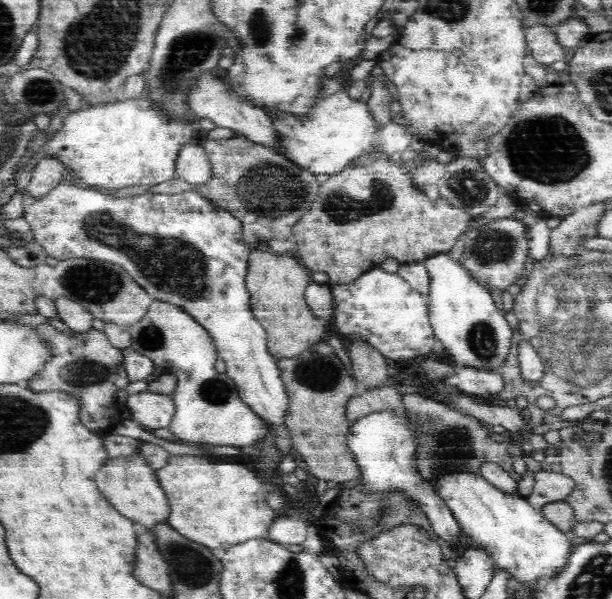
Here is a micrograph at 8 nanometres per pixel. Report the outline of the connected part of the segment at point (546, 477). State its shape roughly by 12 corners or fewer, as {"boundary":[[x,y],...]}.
{"boundary":[[538,471],[525,499],[538,510],[565,501],[576,488],[568,475]]}

